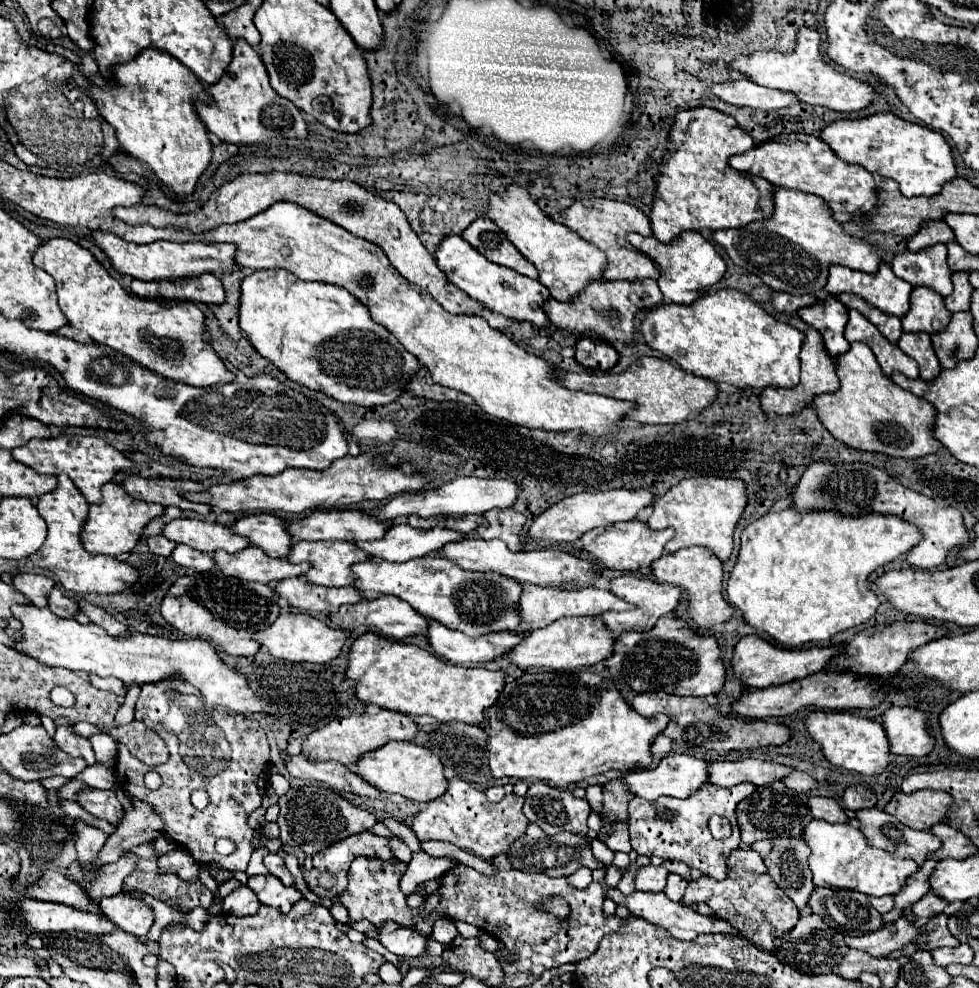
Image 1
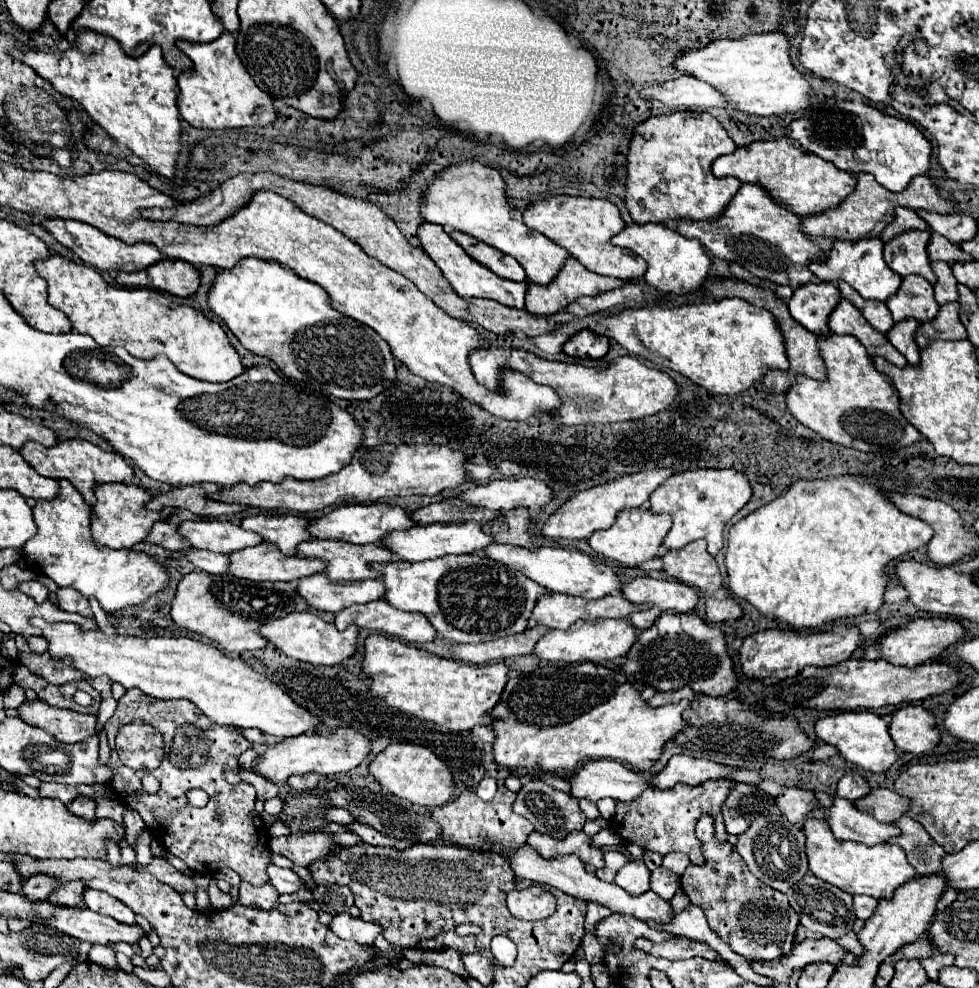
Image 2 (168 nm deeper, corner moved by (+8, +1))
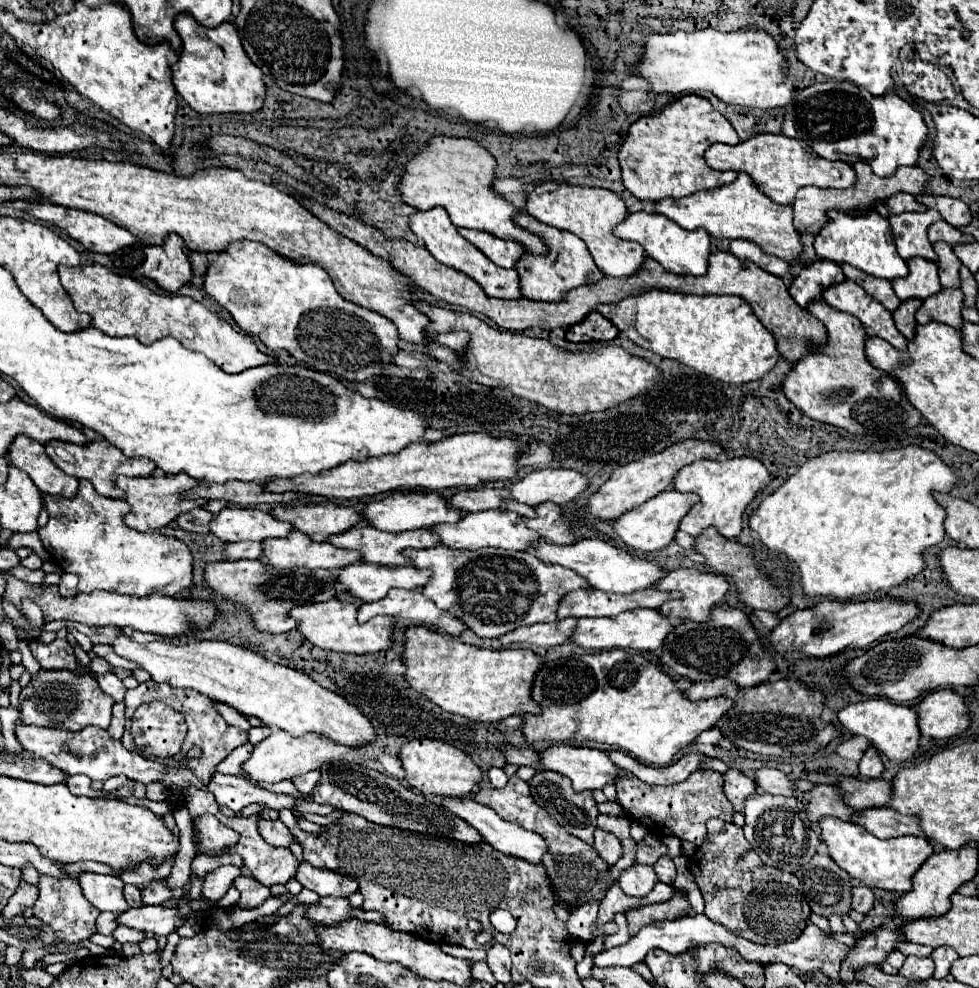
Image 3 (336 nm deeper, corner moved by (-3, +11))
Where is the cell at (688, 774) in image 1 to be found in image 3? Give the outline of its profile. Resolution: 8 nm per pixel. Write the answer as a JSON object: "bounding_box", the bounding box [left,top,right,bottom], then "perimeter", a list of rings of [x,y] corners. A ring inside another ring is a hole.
{"bounding_box":[537,744,621,792],"perimeter":[[[555,744],[537,752],[539,768],[567,776],[577,792],[603,788],[617,780],[621,768],[611,764],[609,756],[593,748],[577,748],[567,744]]]}

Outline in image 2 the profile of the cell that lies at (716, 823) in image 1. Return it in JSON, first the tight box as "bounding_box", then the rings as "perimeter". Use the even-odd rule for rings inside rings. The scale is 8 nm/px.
{"bounding_box":[682,815,798,962],"perimeter":[[[704,815],[698,820],[698,826],[695,827],[697,838],[702,840],[704,846],[704,856],[708,858],[708,862],[704,866],[688,866],[684,876],[682,876],[682,890],[690,896],[690,902],[700,906],[708,918],[710,928],[724,940],[730,944],[730,948],[744,956],[746,960],[760,960],[760,962],[768,962],[768,960],[776,960],[780,956],[790,954],[792,950],[792,940],[794,940],[794,932],[798,928],[798,914],[792,910],[792,906],[788,904],[788,898],[782,892],[772,890],[770,886],[764,886],[764,882],[760,882],[746,866],[746,862],[742,860],[742,856],[736,852],[734,846],[730,846],[728,842],[716,842],[714,838],[714,819],[711,816]]]}

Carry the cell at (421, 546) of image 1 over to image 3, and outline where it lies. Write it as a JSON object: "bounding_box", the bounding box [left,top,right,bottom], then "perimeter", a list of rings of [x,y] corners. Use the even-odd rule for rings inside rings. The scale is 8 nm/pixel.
{"bounding_box":[433,510,541,550],"perimeter":[[[485,510],[485,512],[469,512],[463,516],[461,522],[455,524],[441,524],[433,528],[441,542],[445,546],[451,548],[467,548],[467,550],[479,550],[485,546],[495,546],[495,548],[503,548],[503,550],[529,550],[531,544],[537,544],[541,540],[541,536],[527,528],[523,524],[523,516],[515,514],[515,512],[507,512],[507,510]]]}

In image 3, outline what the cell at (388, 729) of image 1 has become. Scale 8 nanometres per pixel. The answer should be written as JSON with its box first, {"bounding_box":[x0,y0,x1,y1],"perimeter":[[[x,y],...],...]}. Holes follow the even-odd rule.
{"bounding_box":[241,730,351,784],"perimeter":[[[273,730],[265,740],[261,740],[259,744],[255,744],[255,750],[251,754],[249,760],[243,762],[241,770],[255,782],[263,782],[263,784],[273,784],[273,782],[281,782],[311,770],[317,770],[321,764],[325,762],[335,762],[341,760],[343,754],[351,750],[347,746],[341,744],[331,744],[331,740],[323,740],[321,736],[315,734],[307,734],[301,738],[293,738],[283,730]]]}

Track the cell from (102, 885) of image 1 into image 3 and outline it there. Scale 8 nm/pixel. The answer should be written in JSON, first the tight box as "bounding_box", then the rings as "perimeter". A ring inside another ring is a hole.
{"bounding_box":[33,874,99,952],"perimeter":[[[47,874],[39,876],[39,898],[33,904],[33,916],[39,918],[43,924],[49,924],[55,932],[55,942],[45,946],[47,952],[51,952],[57,944],[77,944],[83,940],[89,940],[93,934],[97,934],[95,920],[99,916],[99,910],[85,900],[79,882],[75,878],[53,878]]]}

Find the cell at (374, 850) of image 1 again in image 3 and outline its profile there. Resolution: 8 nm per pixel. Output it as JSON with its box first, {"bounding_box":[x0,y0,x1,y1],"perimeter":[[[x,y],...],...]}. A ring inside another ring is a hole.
{"bounding_box":[259,820,295,846],"perimeter":[[[259,820],[259,834],[271,846],[289,846],[295,838],[281,820]]]}

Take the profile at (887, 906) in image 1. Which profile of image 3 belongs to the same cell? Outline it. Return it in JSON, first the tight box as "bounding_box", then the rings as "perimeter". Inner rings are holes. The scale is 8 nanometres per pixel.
{"bounding_box":[851,884,873,914],"perimeter":[[[855,884],[851,888],[851,908],[861,912],[861,914],[867,914],[873,908],[873,892],[871,892],[871,888],[867,888],[863,884]]]}

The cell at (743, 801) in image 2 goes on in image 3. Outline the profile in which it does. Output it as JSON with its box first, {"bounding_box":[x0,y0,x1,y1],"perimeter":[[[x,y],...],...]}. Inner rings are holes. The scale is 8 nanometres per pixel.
{"bounding_box":[723,770,757,812],"perimeter":[[[727,770],[723,774],[723,780],[725,780],[723,790],[725,790],[727,800],[733,804],[733,808],[737,812],[743,812],[743,800],[747,798],[747,794],[757,790],[755,782],[749,776],[745,776],[743,772],[739,772],[739,770]]]}

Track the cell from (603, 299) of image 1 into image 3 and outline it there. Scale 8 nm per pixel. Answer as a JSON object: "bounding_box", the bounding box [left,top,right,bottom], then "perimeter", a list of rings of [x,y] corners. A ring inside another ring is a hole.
{"bounding_box":[513,210,603,302],"perimeter":[[[519,210],[513,216],[513,220],[515,220],[517,226],[537,234],[547,246],[547,254],[525,252],[515,264],[515,270],[519,274],[519,288],[521,288],[521,294],[525,298],[559,302],[571,288],[577,288],[577,286],[583,286],[583,284],[595,284],[603,278],[603,272],[599,272],[599,268],[595,266],[591,254],[587,252],[587,246],[575,234],[559,230],[559,228],[549,226],[549,224],[543,224],[543,222],[535,220],[533,216],[529,216],[525,210]]]}

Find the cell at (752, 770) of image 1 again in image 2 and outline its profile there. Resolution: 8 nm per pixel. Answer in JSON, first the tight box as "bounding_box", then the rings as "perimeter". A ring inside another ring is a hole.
{"bounding_box":[654,756,738,788],"perimeter":[[[672,756],[664,770],[656,774],[656,786],[654,788],[672,788],[678,782],[684,784],[702,784],[706,780],[720,780],[728,774],[736,772],[738,768],[730,768],[724,764],[716,764],[710,760],[698,760],[690,756]]]}

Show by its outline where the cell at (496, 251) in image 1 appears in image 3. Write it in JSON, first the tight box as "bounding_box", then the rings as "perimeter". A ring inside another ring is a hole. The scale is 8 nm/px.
{"bounding_box":[459,228,523,268],"perimeter":[[[459,228],[459,234],[473,246],[477,246],[491,262],[495,262],[501,268],[513,268],[515,260],[519,260],[519,254],[523,254],[523,248],[517,242],[501,240],[489,232]]]}

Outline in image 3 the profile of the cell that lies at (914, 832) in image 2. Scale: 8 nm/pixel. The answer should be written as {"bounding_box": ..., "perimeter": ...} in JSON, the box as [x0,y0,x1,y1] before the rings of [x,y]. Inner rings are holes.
{"bounding_box":[851,808,923,838],"perimeter":[[[865,808],[851,816],[851,822],[863,826],[877,838],[895,838],[905,834],[923,836],[919,820],[915,816],[903,816],[893,808]]]}

